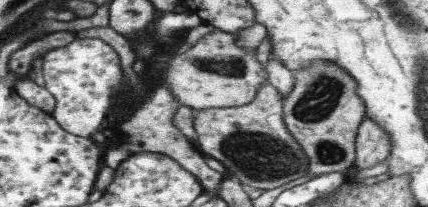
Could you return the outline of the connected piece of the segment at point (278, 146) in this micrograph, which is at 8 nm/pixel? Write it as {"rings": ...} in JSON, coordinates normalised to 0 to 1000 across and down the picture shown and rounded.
{"rings":[[[626,401],[598,435],[589,488],[556,522],[451,531],[456,720],[512,778],[537,855],[593,913],[633,918],[692,874],[720,836],[720,763],[673,643],[659,531],[654,449]]]}

